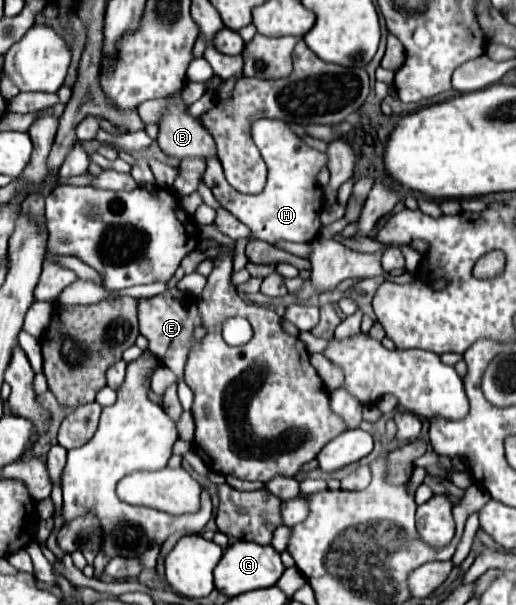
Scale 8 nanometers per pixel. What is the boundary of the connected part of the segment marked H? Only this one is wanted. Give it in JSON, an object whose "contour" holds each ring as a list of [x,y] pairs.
{"contour":[[[261,118],[251,128],[253,140],[269,166],[269,178],[265,184],[265,192],[257,196],[241,194],[223,176],[223,168],[219,160],[209,160],[203,182],[211,188],[215,198],[223,208],[231,210],[231,214],[251,228],[257,240],[265,240],[269,244],[277,244],[279,240],[287,242],[309,242],[319,234],[319,212],[321,212],[321,190],[317,190],[317,174],[327,166],[327,154],[307,146],[283,120]]]}

